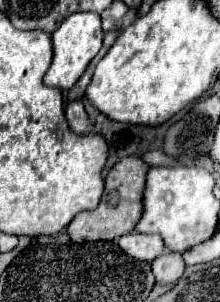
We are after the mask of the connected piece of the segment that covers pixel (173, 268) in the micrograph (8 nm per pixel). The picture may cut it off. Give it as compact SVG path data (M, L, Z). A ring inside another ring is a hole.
M163 253L159 255L153 263L151 263L151 271L155 275L155 283L159 285L169 285L169 283L177 283L177 279L181 279L183 271L185 271L185 261L181 257L181 253Z

